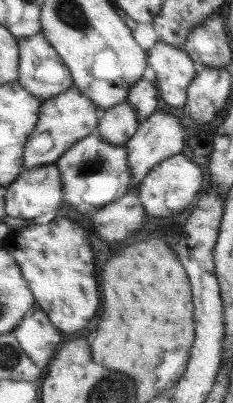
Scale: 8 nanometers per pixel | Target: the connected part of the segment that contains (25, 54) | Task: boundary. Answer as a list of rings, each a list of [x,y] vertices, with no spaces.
[[[41,32],[18,40],[18,81],[27,92],[43,101],[69,89],[73,79],[59,53]]]

